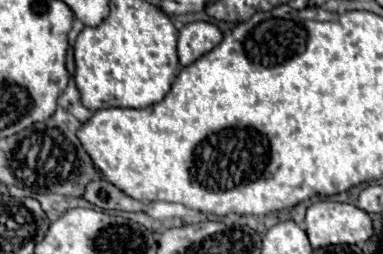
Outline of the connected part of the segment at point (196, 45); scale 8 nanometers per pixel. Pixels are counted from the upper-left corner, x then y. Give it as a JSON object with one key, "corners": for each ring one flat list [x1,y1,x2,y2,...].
{"corners":[[206,21,188,23,178,35,178,59,182,67,192,65,204,53,212,51,222,41,222,33,216,25]]}

